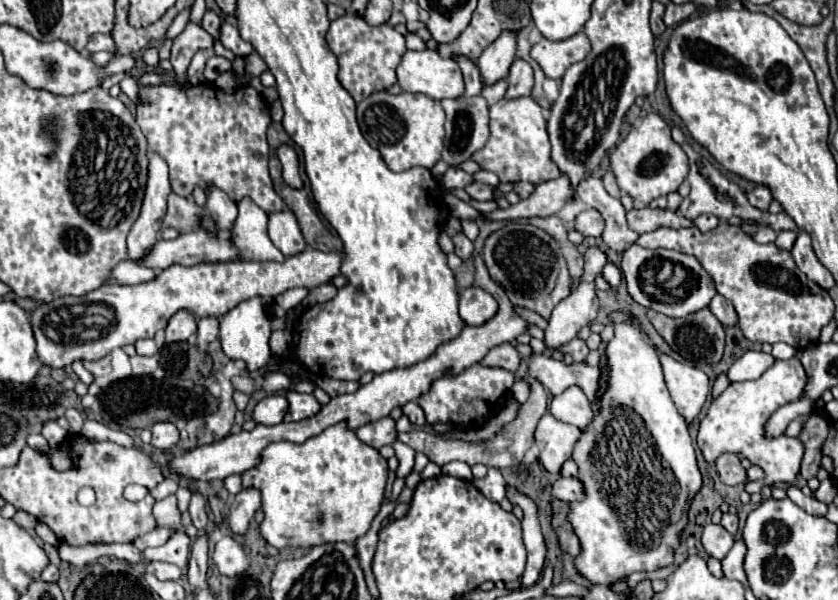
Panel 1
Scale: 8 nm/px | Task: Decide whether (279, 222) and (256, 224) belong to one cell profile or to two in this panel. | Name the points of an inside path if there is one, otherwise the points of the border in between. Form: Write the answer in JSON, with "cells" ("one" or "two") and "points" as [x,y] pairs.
{"cells":"two","points":[[269,214],[267,228],[268,235],[270,236],[272,243],[284,254],[285,258]]}

